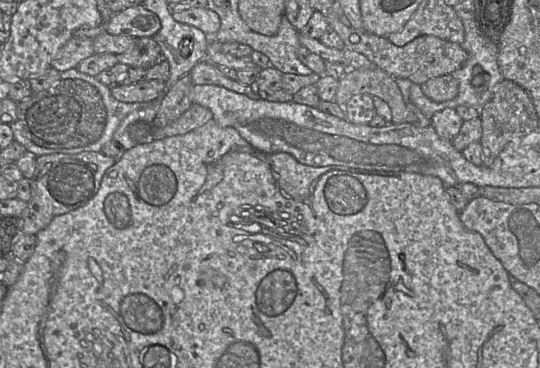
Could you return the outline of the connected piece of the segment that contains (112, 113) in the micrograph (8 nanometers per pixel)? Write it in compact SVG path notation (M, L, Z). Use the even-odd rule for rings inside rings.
M71 68L61 72L62 79L75 78L84 80L96 87L107 107L107 125L101 138L87 146L74 148L43 148L34 143L26 145L28 152L34 153L37 157L48 154L78 154L82 152L99 152L103 147L113 139L113 135L120 125L121 121L131 112L136 111L147 103L126 103L117 100L111 93L111 87L101 83L97 77L80 72L77 68Z

